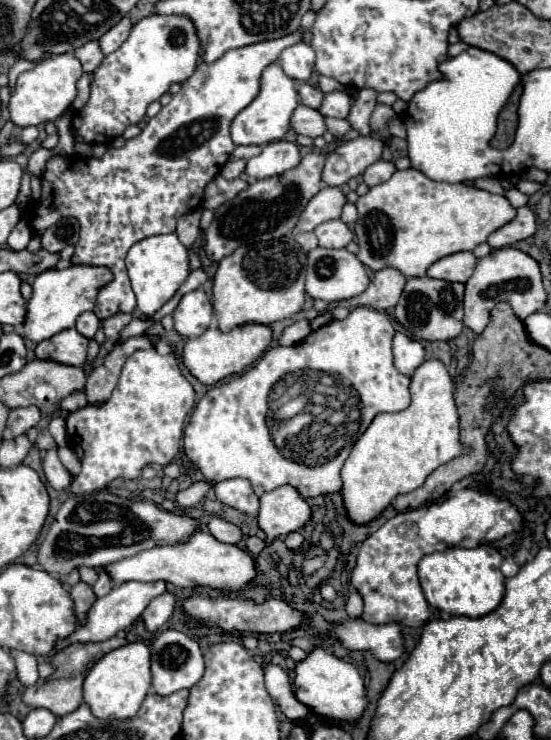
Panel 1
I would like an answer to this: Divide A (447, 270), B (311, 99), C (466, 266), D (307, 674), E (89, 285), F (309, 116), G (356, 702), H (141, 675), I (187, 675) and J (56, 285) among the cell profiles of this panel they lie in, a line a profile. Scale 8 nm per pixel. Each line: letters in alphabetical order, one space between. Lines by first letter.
A C
B
D G
E J
F
H
I

